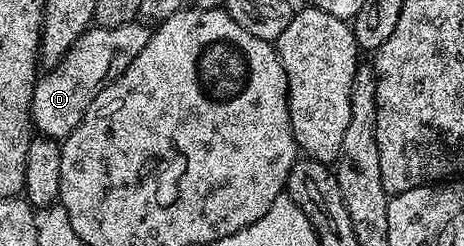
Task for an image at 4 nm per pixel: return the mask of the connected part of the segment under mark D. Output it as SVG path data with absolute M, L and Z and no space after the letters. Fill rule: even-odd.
M141 22L124 24L123 26L115 26L114 28L98 28L93 26L90 27L88 32L84 32L73 43L71 50L67 50L64 58L46 71L49 72L46 76L45 73L38 75L37 83L33 86L33 97L31 98L31 106L29 107L32 127L40 135L58 142L70 136L75 130L75 126L81 124L83 114L87 110L87 106L91 106L95 94L99 94L99 90L103 90L108 84L119 79L127 70L127 66L131 66L131 62L135 62L139 50L143 50L143 46L147 46L151 32L150 29L147 30L144 26L146 27Z

